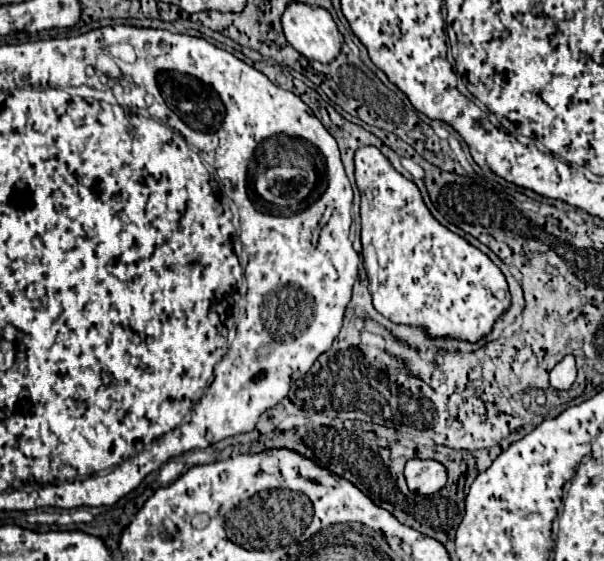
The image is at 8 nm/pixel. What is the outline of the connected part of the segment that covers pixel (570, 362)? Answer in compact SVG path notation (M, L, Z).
M565 356L561 362L555 364L555 368L549 372L551 386L557 390L567 390L575 382L575 358Z

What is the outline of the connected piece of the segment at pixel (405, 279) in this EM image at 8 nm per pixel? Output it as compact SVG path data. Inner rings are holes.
M375 146L355 152L355 180L361 192L363 262L375 310L399 324L425 326L431 336L449 334L475 342L487 334L493 320L509 308L509 290L501 270L481 250L441 226L423 204L417 186L401 176Z

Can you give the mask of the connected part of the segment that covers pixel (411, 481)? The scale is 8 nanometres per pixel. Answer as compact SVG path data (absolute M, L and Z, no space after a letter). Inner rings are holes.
M409 460L405 478L411 492L429 496L441 490L447 482L447 468L437 460Z

